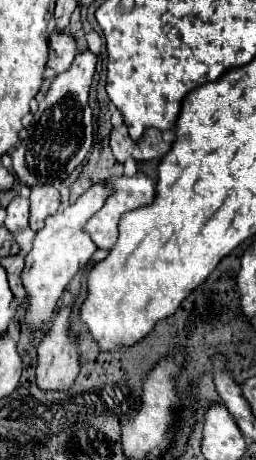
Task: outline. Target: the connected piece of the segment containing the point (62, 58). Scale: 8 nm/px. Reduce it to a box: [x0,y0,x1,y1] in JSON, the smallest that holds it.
[48,32,76,74]

